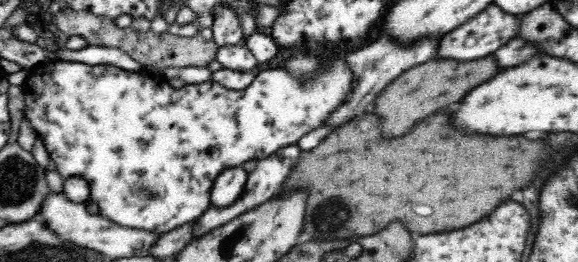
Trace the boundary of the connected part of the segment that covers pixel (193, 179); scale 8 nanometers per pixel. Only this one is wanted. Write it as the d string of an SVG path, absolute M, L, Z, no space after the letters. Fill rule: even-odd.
M45 58L35 66L25 68L26 82L22 84L24 92L25 109L24 116L30 120L35 134L42 137L49 152L49 158L56 163L57 170L66 176L79 176L86 180L90 187L90 200L96 200L100 206L99 214L110 219L120 226L141 228L152 232L167 233L182 223L196 220L201 217L211 206L210 192L215 178L226 169L242 166L249 160L260 161L267 156L274 154L277 150L288 145L296 145L302 136L327 124L329 116L341 107L350 96L353 89L354 71L350 69L345 60L339 58L331 59L329 64L322 66L316 73L308 77L294 77L285 69L271 69L267 66L259 70L259 74L244 90L230 90L214 81L203 82L202 84L184 85L174 89L166 81L166 75L154 76L146 71L121 70L112 65L91 65L83 62L51 60Z

